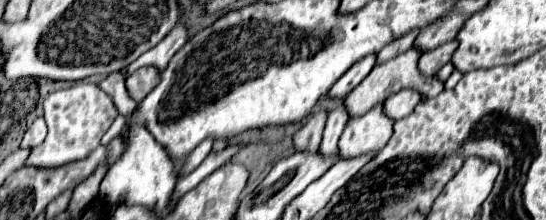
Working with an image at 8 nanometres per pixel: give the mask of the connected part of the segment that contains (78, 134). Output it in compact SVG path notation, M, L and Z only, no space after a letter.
M80 83L70 89L54 91L44 101L44 119L48 125L48 137L42 145L32 149L26 167L60 167L64 163L72 163L84 159L84 155L92 153L102 135L108 131L112 121L118 117L118 111L112 99L90 83Z

